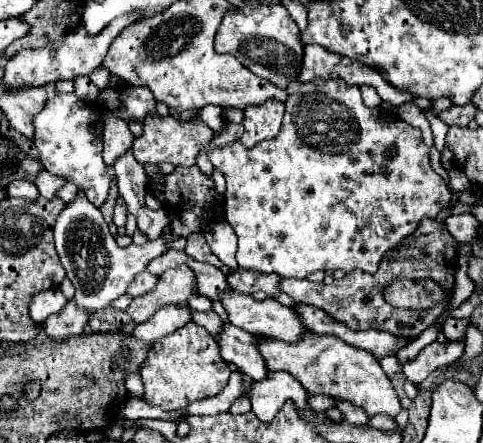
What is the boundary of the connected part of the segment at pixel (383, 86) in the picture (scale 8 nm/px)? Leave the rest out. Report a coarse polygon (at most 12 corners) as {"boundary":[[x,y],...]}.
{"boundary":[[303,50],[297,80],[339,78],[349,86],[373,86],[395,106],[415,100],[367,64],[327,52]]}

